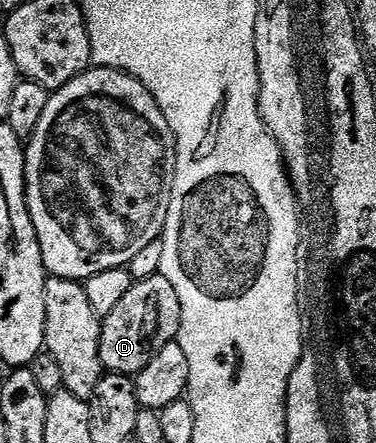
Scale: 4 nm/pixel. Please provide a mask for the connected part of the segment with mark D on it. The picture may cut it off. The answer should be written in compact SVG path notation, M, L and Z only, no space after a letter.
M155 275L150 278L133 280L130 291L102 318L100 326L100 364L109 373L120 373L132 377L140 373L150 359L162 347L180 336L182 307L178 303L178 291L170 287L170 279Z

